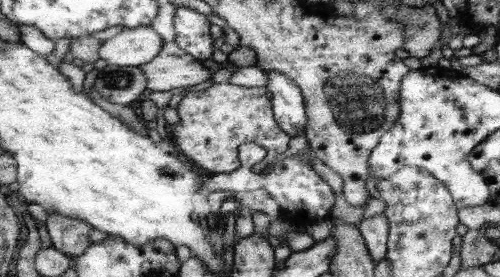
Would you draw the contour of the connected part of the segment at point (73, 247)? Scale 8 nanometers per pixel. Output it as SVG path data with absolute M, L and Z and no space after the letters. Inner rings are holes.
M49 215L46 226L51 245L73 259L85 253L92 244L89 233L93 227L86 221L63 217L63 215Z

